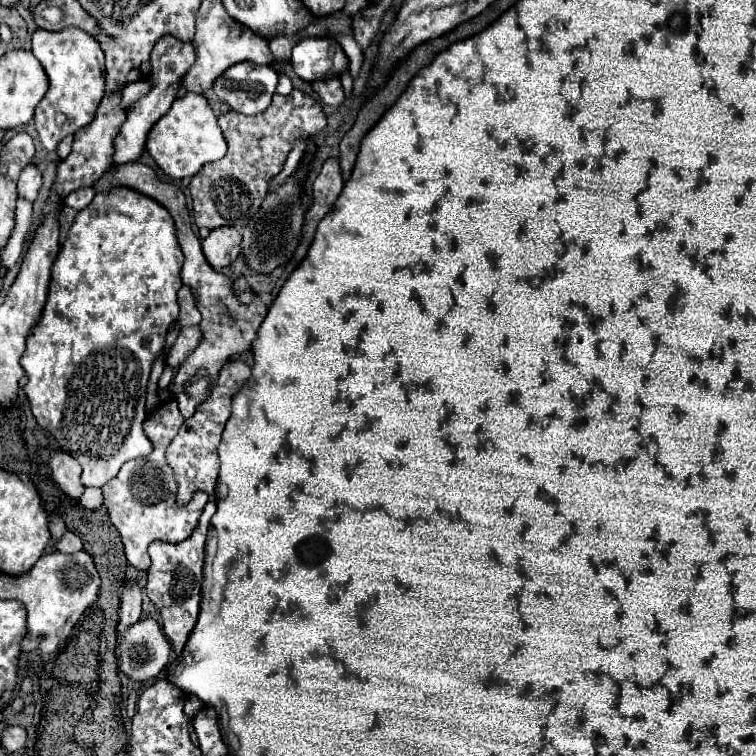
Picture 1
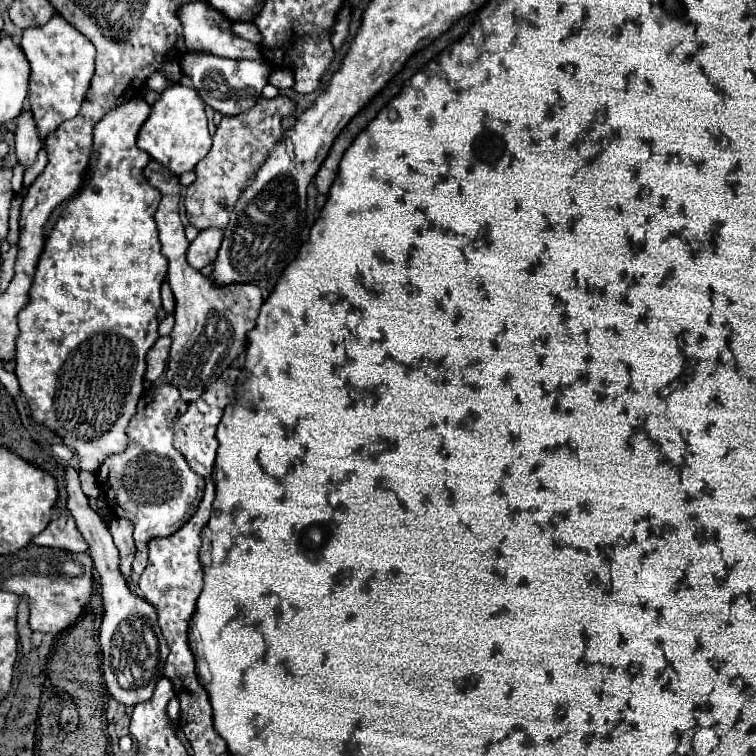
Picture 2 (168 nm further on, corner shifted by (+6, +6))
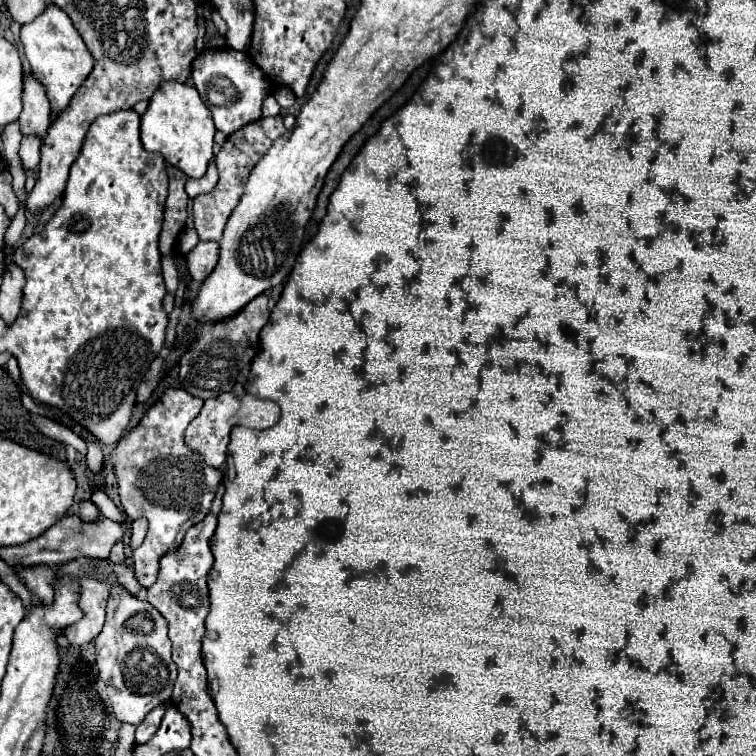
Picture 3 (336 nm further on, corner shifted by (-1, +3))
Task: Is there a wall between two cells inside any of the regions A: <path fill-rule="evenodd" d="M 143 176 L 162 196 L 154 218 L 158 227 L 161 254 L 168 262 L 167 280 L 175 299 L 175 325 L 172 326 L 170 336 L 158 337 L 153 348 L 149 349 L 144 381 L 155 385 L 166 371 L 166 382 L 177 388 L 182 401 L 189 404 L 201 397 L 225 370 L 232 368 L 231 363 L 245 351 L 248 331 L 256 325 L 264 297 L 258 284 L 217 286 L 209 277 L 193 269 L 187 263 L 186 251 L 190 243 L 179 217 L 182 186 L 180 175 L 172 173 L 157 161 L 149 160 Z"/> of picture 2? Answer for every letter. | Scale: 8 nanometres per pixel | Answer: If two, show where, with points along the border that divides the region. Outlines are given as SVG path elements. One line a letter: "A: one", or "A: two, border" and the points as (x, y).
A: two, border (170, 336), (168, 353), (165, 370)

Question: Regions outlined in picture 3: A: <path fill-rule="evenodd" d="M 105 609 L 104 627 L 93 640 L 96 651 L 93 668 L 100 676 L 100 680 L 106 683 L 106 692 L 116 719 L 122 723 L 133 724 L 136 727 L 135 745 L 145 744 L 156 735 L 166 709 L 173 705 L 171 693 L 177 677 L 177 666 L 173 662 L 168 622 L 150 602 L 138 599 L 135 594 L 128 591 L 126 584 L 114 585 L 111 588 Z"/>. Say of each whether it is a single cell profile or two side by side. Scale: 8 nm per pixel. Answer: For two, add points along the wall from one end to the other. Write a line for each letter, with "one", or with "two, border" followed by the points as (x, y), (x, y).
A: two, border (170, 699), (158, 703), (137, 727)

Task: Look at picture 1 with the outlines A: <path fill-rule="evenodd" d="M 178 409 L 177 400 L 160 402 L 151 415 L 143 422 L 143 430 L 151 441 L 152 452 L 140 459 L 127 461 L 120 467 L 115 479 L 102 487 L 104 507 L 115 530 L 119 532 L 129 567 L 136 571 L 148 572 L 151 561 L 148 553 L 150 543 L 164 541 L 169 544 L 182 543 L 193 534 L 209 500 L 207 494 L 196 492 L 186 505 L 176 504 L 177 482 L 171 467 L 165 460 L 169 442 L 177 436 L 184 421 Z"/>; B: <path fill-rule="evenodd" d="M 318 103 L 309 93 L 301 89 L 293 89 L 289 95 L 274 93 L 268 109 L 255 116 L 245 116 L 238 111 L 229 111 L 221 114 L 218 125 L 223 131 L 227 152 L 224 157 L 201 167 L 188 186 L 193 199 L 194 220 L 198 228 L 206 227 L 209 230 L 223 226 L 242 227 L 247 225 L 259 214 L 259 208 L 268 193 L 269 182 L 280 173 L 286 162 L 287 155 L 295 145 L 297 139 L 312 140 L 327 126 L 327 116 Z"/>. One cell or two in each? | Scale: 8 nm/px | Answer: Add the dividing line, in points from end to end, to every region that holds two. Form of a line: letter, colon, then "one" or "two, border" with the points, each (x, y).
A: one
B: one

